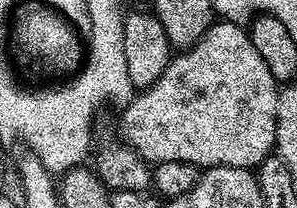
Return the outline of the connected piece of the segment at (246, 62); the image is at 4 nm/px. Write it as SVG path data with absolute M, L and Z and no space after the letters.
M215 21L205 30L203 37L199 37L199 41L170 58L159 81L134 94L124 104L120 134L150 165L163 161L183 161L198 169L256 169L266 157L274 154L277 146L278 90L279 80L271 77L271 69L267 69L255 45L251 45L248 30L237 21Z

